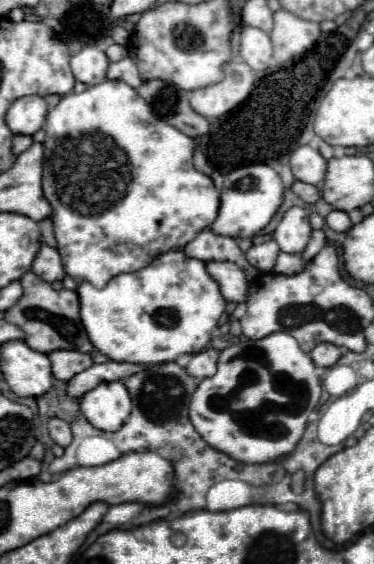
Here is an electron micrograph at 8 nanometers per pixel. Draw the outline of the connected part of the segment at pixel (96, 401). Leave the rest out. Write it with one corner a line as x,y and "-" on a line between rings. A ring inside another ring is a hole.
122,381
100,383
80,399
82,415
100,431
118,431
130,409
130,393

